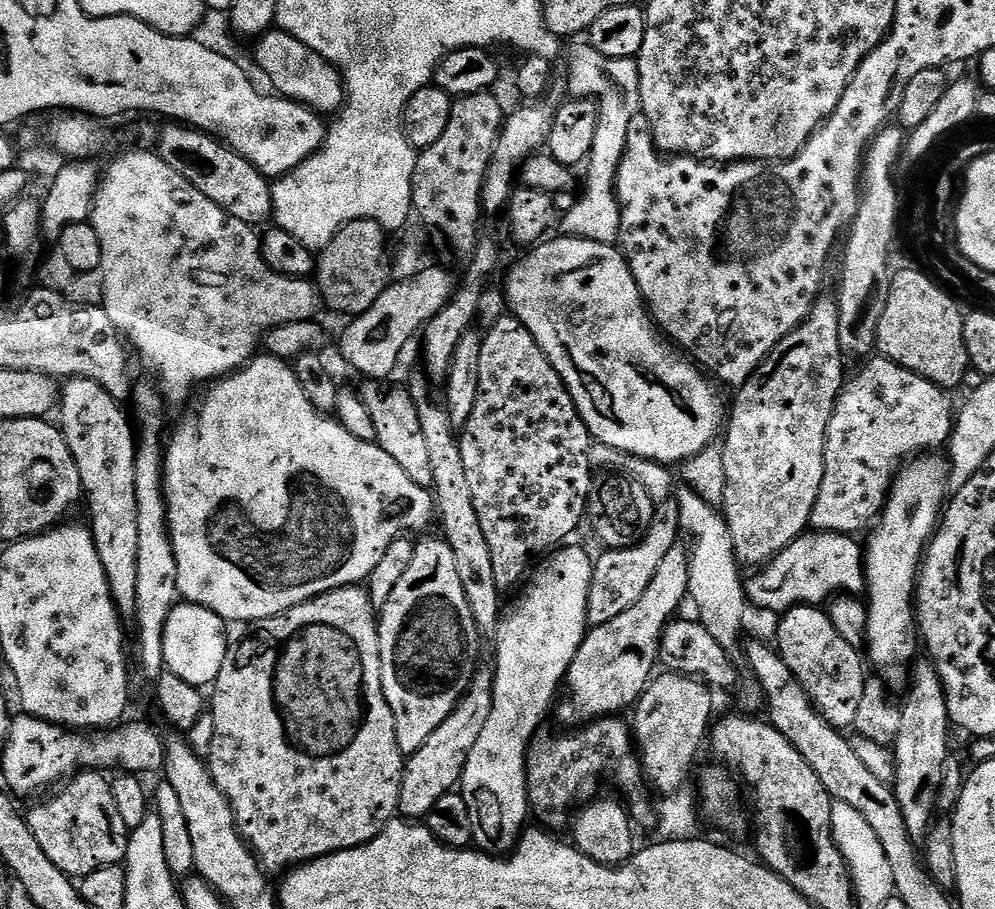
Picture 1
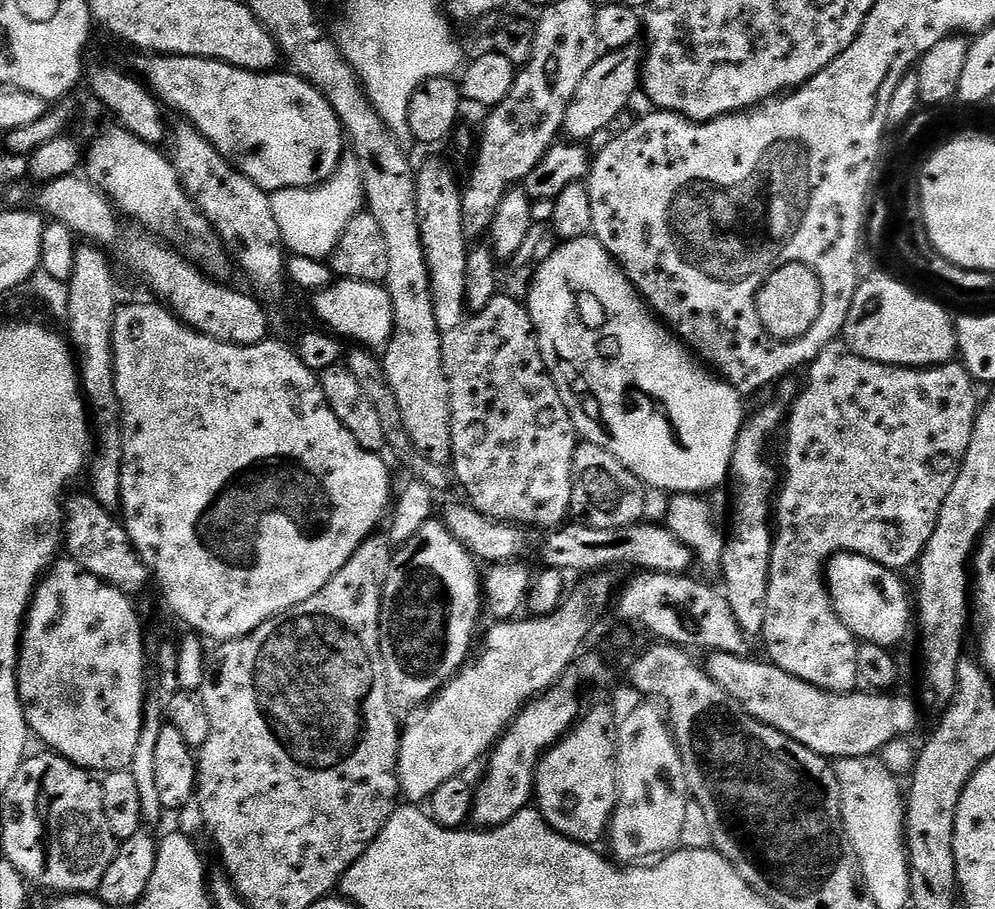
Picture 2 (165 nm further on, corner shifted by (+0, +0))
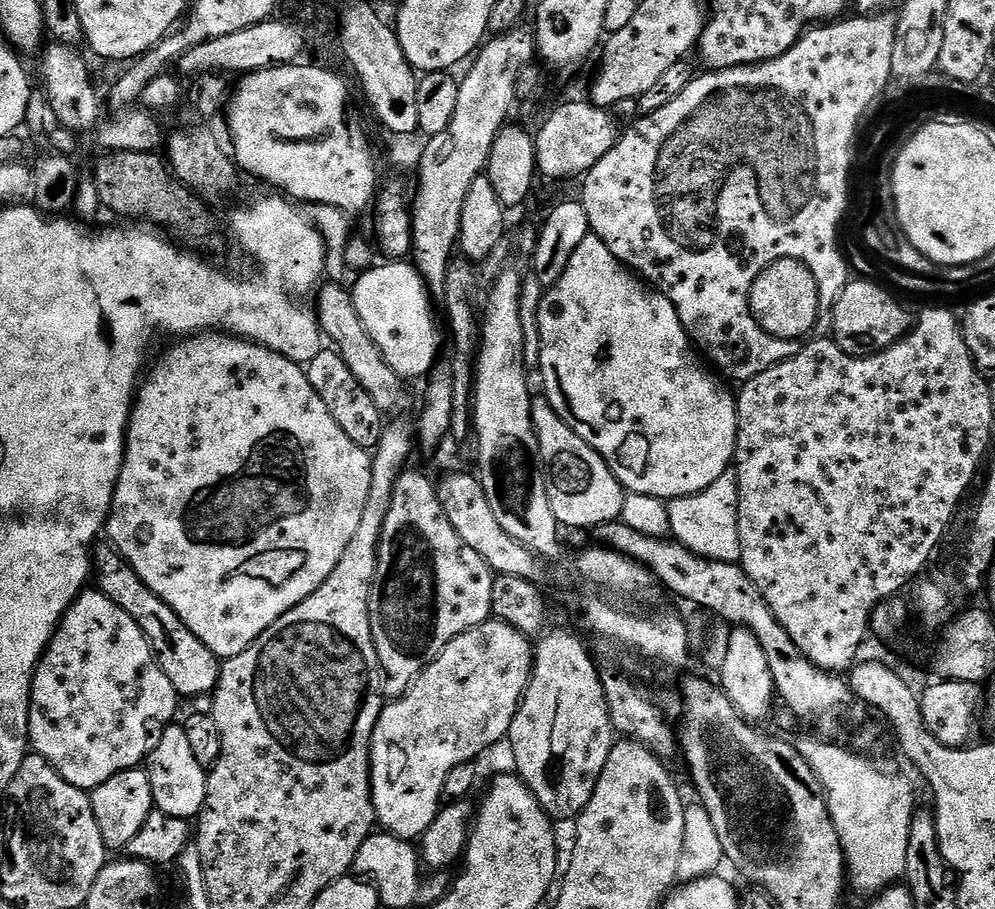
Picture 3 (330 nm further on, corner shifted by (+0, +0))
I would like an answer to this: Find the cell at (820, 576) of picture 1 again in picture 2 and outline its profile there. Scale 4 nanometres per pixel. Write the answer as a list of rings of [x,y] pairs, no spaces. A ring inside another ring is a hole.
[[[840,552],[836,556],[831,556],[826,565],[826,583],[828,586],[828,593],[832,599],[834,610],[838,614],[838,618],[842,618],[842,626],[846,626],[846,630],[850,630],[853,636],[856,637],[860,644],[873,644],[874,646],[882,646],[883,648],[892,650],[895,649],[895,644],[900,644],[908,636],[908,631],[913,631],[914,628],[914,604],[910,599],[910,588],[900,581],[901,573],[899,571],[882,566],[878,562],[874,562],[870,557],[862,554],[854,554],[853,552]]]

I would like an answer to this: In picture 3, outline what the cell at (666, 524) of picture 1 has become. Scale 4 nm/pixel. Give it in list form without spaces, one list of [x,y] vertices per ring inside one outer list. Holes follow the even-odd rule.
[[[489,618],[486,623],[479,624],[476,628],[471,628],[468,632],[464,632],[458,638],[451,640],[446,646],[446,650],[442,650],[442,654],[438,654],[435,662],[426,666],[423,674],[417,680],[412,681],[403,696],[385,703],[384,708],[380,711],[378,726],[374,726],[374,734],[372,735],[372,801],[376,811],[376,823],[387,835],[396,836],[400,840],[409,842],[423,836],[425,830],[430,826],[430,822],[434,822],[434,818],[442,807],[446,774],[450,774],[450,770],[454,770],[454,766],[473,763],[477,759],[475,756],[482,755],[491,744],[496,744],[499,740],[503,741],[507,737],[510,726],[514,722],[514,714],[520,709],[520,700],[532,680],[533,659],[534,648],[529,637],[523,636],[514,626],[506,626],[506,622]]]

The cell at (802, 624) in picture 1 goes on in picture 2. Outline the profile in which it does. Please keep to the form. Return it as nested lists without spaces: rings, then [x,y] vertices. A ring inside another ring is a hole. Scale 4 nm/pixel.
[[[837,338],[830,342],[830,346],[826,346],[826,350],[822,350],[822,354],[818,354],[818,358],[814,358],[812,363],[807,365],[806,373],[808,372],[808,381],[804,384],[804,389],[800,392],[800,397],[792,404],[792,409],[789,407],[786,412],[786,427],[783,429],[782,437],[784,436],[784,472],[782,468],[782,479],[778,484],[778,495],[774,500],[774,535],[772,538],[772,553],[770,554],[770,590],[766,593],[766,626],[762,633],[762,641],[764,640],[764,648],[767,659],[782,670],[786,670],[786,674],[794,674],[794,678],[802,678],[802,682],[810,682],[810,686],[818,686],[827,692],[834,694],[842,694],[843,692],[855,692],[858,685],[861,683],[860,671],[858,670],[858,650],[860,644],[850,630],[846,630],[846,626],[842,626],[842,618],[838,618],[838,614],[832,605],[832,599],[828,593],[826,583],[826,565],[831,556],[836,556],[840,552],[853,552],[854,554],[862,554],[870,557],[874,562],[878,562],[882,566],[893,570],[905,570],[917,563],[921,554],[924,552],[924,547],[930,542],[930,534],[934,534],[936,523],[940,517],[942,510],[942,502],[946,502],[946,494],[950,494],[950,490],[954,486],[954,478],[958,478],[958,470],[960,463],[964,460],[966,450],[970,446],[970,434],[976,425],[976,414],[978,411],[978,399],[976,400],[977,385],[964,368],[964,365],[959,362],[950,364],[939,364],[936,368],[896,368],[892,364],[879,364],[878,362],[870,362],[866,358],[862,358],[858,354],[851,352],[844,343],[843,339]]]

